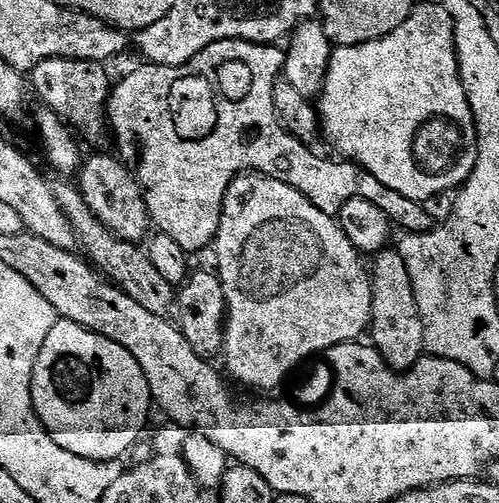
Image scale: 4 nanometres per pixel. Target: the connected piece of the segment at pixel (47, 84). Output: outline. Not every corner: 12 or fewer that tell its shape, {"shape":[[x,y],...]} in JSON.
{"shape":[[42,60],[30,86],[85,143],[110,134],[99,62]]}

